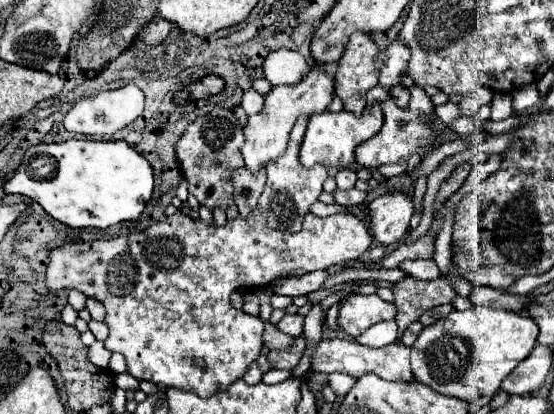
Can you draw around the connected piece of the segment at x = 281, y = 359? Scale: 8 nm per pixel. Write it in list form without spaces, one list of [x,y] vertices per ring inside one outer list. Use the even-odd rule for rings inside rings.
[[[300,334],[292,346],[288,350],[270,350],[268,352],[268,360],[272,364],[272,368],[282,368],[282,370],[292,370],[296,368],[296,364],[300,362],[302,354],[304,354],[304,348],[306,348],[306,338],[304,334]]]

